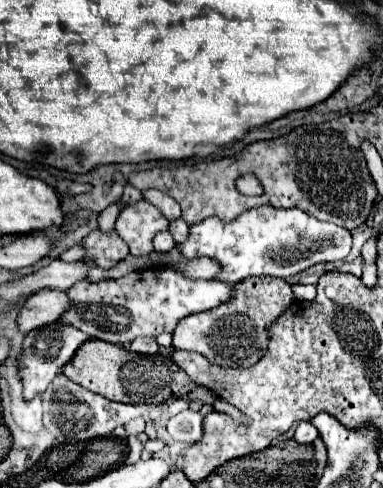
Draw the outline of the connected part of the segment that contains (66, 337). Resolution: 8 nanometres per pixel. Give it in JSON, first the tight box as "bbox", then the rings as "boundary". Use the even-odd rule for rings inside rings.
{"bbox":[18,323,90,401],"boundary":[[[50,323],[42,329],[34,329],[30,333],[26,333],[24,339],[24,347],[22,353],[18,355],[18,373],[20,373],[20,381],[22,381],[22,397],[24,401],[34,399],[36,395],[44,393],[44,389],[50,385],[50,381],[60,373],[60,369],[74,357],[76,349],[88,341],[90,337],[82,331],[78,331],[76,327],[70,325],[62,325],[62,323]]]}

